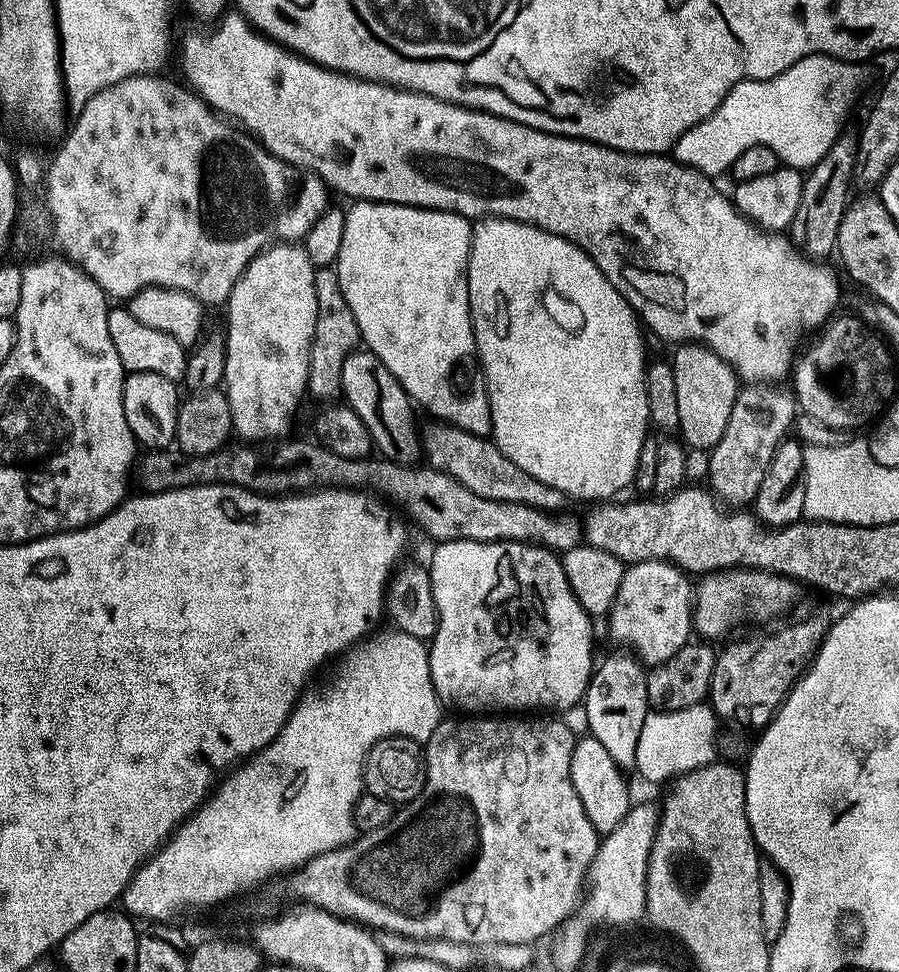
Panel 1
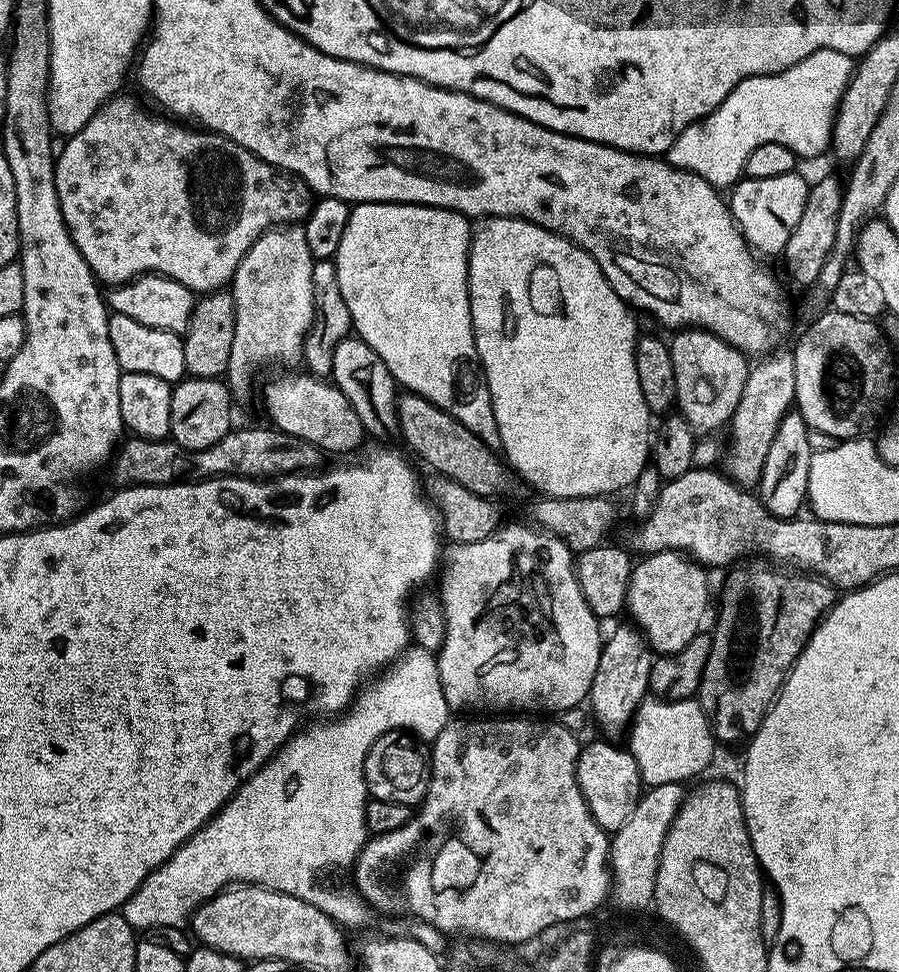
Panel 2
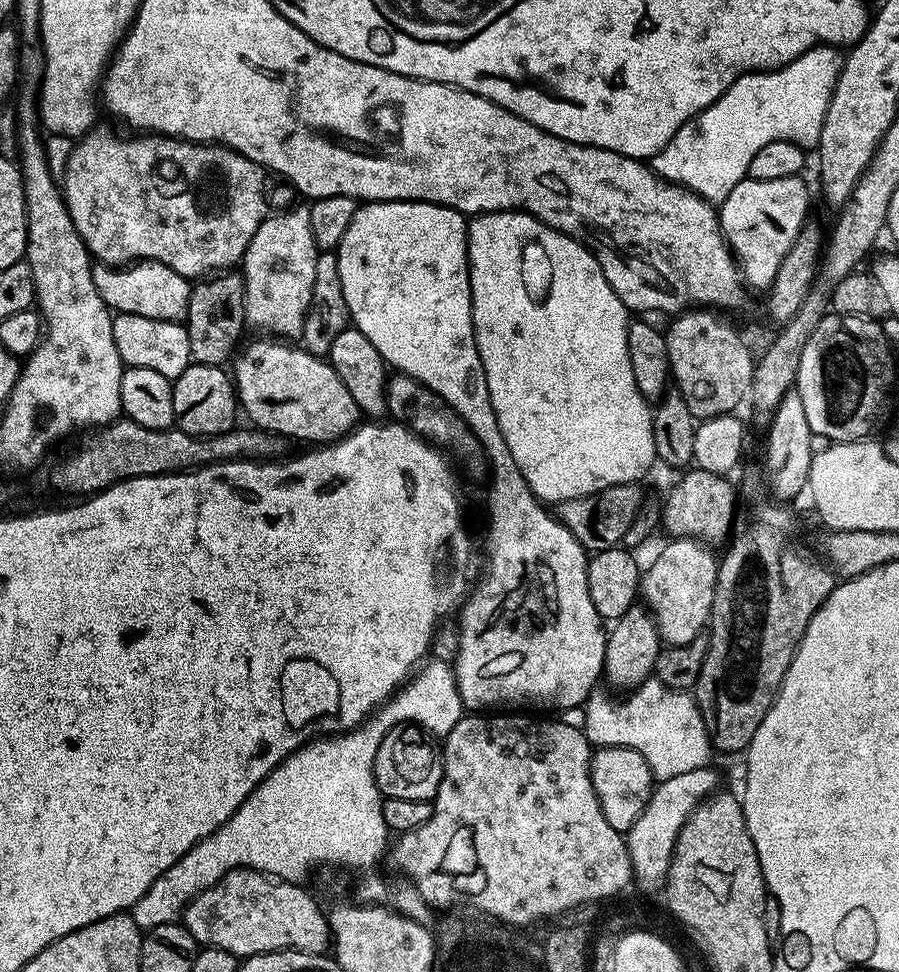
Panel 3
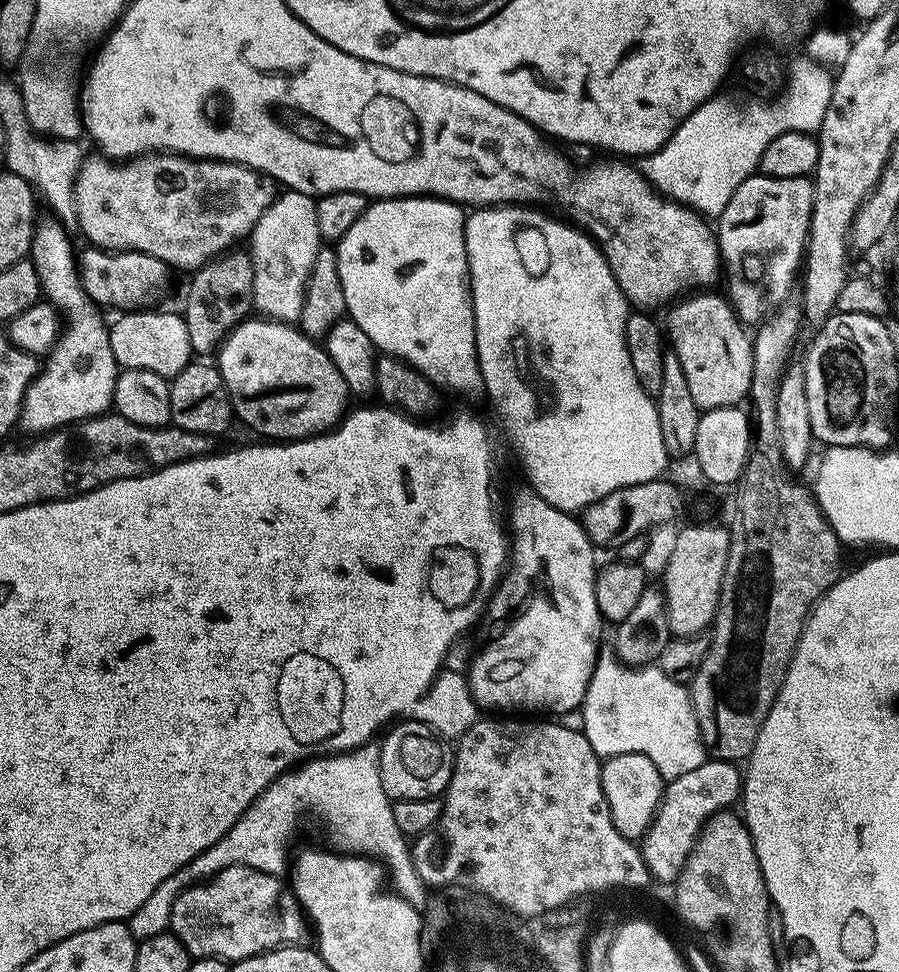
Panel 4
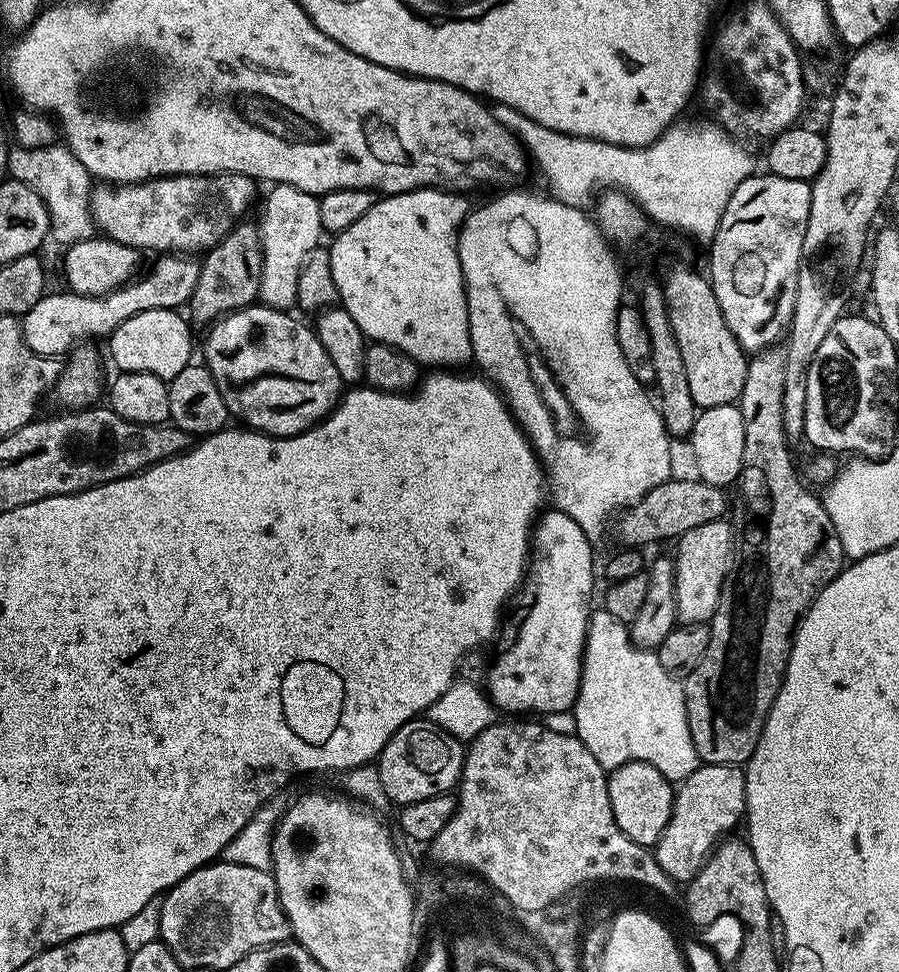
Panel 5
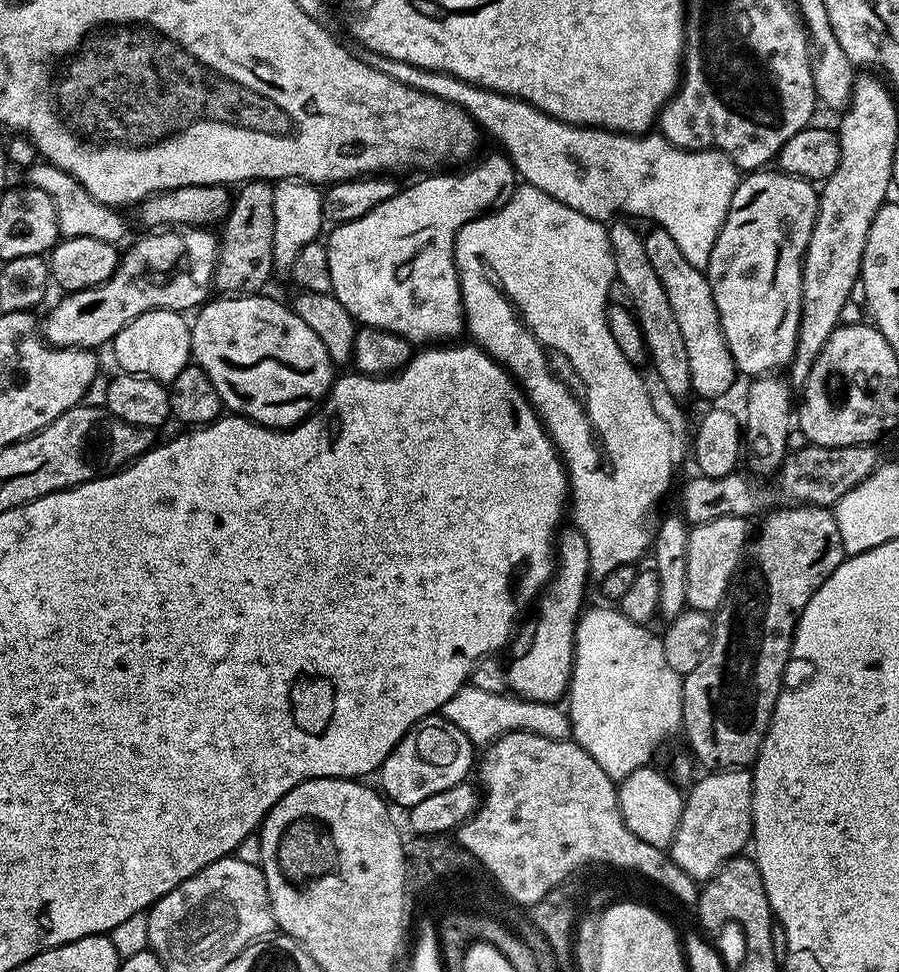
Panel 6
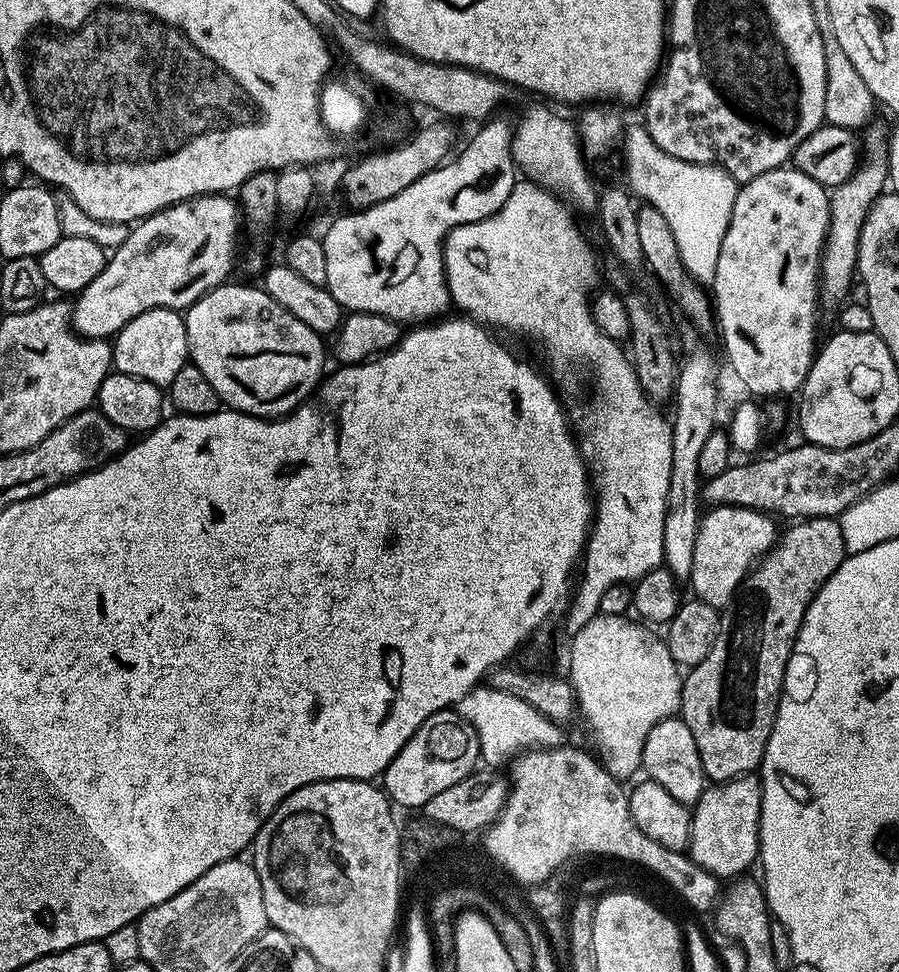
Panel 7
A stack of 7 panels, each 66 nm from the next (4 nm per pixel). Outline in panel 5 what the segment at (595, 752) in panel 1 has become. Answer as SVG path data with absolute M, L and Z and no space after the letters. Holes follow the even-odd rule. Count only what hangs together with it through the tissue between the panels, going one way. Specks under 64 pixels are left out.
M644 760L628 761L610 772L608 793L614 818L622 834L645 846L657 844L666 830L666 822L670 822L674 799L673 782L667 780L654 765Z

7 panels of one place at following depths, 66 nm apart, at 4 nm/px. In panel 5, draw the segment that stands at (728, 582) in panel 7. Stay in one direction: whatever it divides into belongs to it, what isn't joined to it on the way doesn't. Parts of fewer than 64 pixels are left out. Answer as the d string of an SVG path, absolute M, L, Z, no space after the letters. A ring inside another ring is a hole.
M721 518L714 522L706 522L704 526L694 526L688 532L684 533L683 536L679 537L678 543L680 544L674 551L674 559L676 562L676 615L681 625L685 624L702 624L711 621L712 616L716 613L716 607L720 601L720 591L724 585L724 578L728 574L730 567L730 561L734 555L734 528L731 523L727 524L727 519Z

